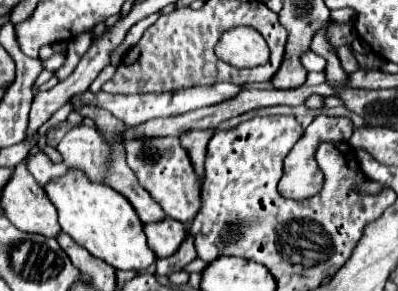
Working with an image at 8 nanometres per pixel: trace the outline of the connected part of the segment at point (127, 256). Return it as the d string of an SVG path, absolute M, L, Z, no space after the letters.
M68 169L66 175L62 175L60 179L50 179L44 185L44 191L58 209L58 221L62 231L66 231L78 245L88 249L94 257L106 261L114 269L132 269L132 271L146 269L156 261L156 255L152 253L152 249L148 249L148 243L142 231L142 221L136 217L136 211L132 209L132 205L128 205L128 201L124 201L124 197L120 197L120 193L116 193L114 189L104 187L100 183L92 183L80 169Z

